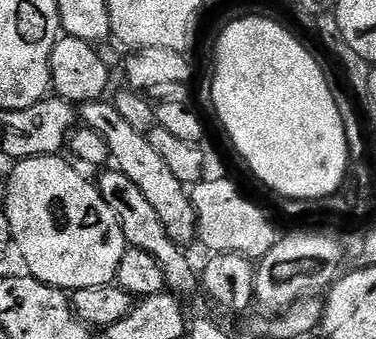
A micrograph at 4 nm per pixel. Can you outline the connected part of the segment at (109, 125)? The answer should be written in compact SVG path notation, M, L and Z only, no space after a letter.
M110 100L85 103L81 107L80 118L88 128L104 136L113 165L124 172L124 176L128 176L128 180L132 180L132 184L136 184L140 192L144 192L148 204L156 208L156 216L160 216L160 224L164 224L171 240L180 247L189 247L189 242L193 243L198 236L198 217L191 195L182 191L185 190L183 182L176 180L172 168L168 168L168 163L160 156L160 152L152 148L149 137L143 131L132 128L132 124L128 124L128 120L124 120L124 116L116 112L114 103Z

